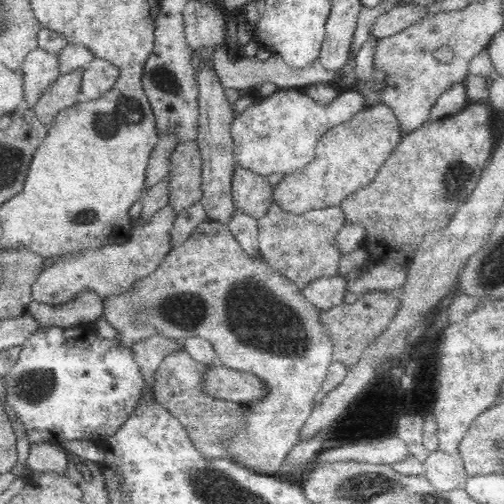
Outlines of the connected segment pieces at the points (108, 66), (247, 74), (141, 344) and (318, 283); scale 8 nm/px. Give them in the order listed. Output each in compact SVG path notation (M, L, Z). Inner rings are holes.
M95 58L85 67L82 74L81 96L83 100L96 100L110 92L120 76L121 68L114 63Z
M226 43L222 44L220 50L215 50L211 54L211 66L220 81L220 84L225 89L238 89L239 91L246 92L249 88L261 85L263 82L274 82L280 89L291 89L297 86L307 86L316 82L332 83L337 79L340 74L338 71L326 69L322 65L320 59L316 59L312 65L303 69L297 69L288 66L276 53L272 53L267 60L259 60L252 57L240 56L236 62L230 60L230 54L226 50Z
M156 334L134 343L132 349L134 349L134 359L140 365L140 371L146 381L146 390L137 403L137 406L142 406L155 401L153 384L157 366L160 366L166 356L180 349L180 346L174 338Z
M340 276L316 278L302 288L303 295L318 310L327 311L344 301L347 280Z

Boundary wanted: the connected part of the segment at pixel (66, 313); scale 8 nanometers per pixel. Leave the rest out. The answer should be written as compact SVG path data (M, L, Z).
M90 289L82 291L77 297L74 297L71 301L62 303L61 305L50 305L33 300L28 305L27 310L29 311L30 315L32 315L32 317L38 321L38 328L49 326L66 328L88 324L90 321L95 323L98 318L104 314L103 298L100 297L96 291L90 291Z

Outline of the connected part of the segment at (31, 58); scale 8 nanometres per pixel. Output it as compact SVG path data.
M36 47L23 60L25 105L31 109L40 95L59 77L59 53L48 52Z

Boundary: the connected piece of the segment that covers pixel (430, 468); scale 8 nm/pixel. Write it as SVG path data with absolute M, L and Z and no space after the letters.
M440 449L432 451L424 462L424 470L436 490L446 492L454 488L464 488L462 484L466 482L467 474L464 474L464 463L458 450L452 454Z

